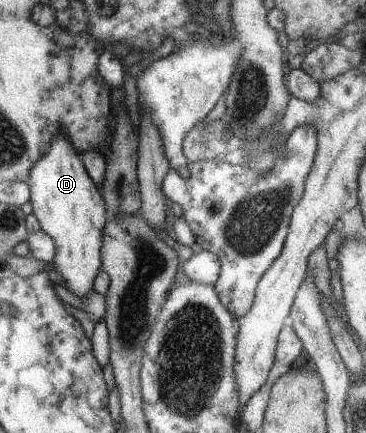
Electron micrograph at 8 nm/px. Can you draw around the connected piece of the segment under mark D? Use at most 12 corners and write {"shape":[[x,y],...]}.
{"shape":[[57,133],[30,167],[32,214],[80,302],[101,267],[106,205]]}

